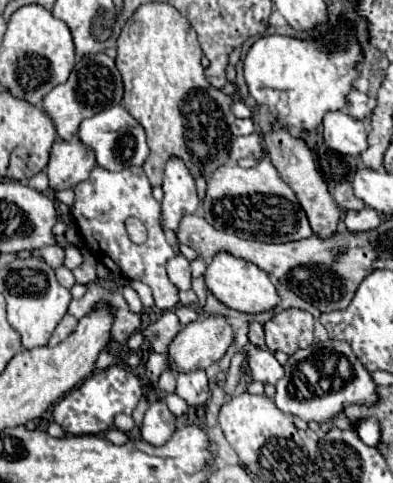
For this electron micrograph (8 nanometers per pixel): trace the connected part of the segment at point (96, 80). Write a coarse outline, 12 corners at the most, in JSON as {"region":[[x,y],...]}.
{"region":[[105,53],[81,57],[43,99],[59,137],[121,103],[123,79]]}

